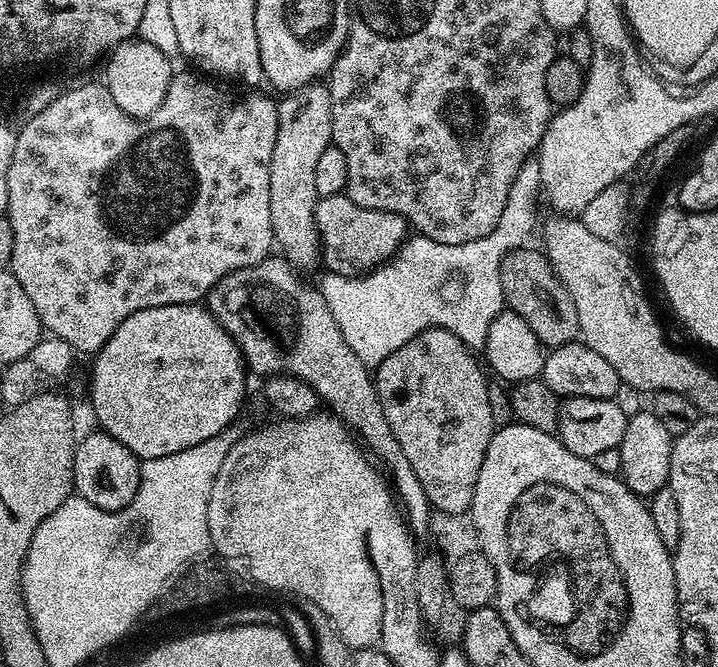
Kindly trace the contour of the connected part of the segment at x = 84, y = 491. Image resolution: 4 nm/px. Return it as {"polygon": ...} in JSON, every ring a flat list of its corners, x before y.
{"polygon":[[93,430,89,436,80,436,76,449,72,451,72,482,75,491,86,502,98,506,107,512,116,512,125,508,134,498,140,485,141,461,136,459,122,442,110,438,106,433]]}

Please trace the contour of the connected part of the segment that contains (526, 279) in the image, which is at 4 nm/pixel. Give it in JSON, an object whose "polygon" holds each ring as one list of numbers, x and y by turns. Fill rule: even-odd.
{"polygon":[[525,246,508,253,500,261,500,277,505,305,526,318,530,330,534,330,545,349,571,344,577,339,580,327,578,310,574,310,574,298,570,298,566,286,554,274,552,264,543,251,536,249,535,252,532,246]]}

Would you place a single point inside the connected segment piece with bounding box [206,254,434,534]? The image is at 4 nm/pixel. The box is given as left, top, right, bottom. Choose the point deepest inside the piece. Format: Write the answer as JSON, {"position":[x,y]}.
{"position":[283,327]}

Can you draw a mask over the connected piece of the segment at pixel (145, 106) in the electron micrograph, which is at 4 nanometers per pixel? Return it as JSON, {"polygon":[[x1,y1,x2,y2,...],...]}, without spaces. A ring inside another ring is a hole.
{"polygon":[[139,38,123,40,111,52,107,53,108,65,104,68,102,83,108,89,110,98,128,116,149,116,162,106,162,98,166,98,166,90,174,75,173,61,158,46,150,46,150,42]]}

